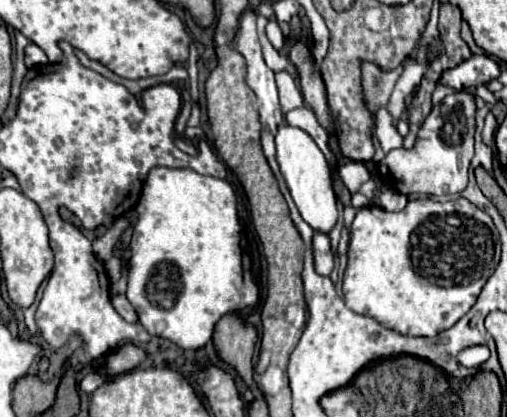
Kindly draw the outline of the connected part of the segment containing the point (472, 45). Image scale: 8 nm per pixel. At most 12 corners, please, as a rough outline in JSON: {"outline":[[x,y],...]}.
{"outline":[[463,21],[461,36],[473,54],[484,54],[473,39],[469,25]]}

